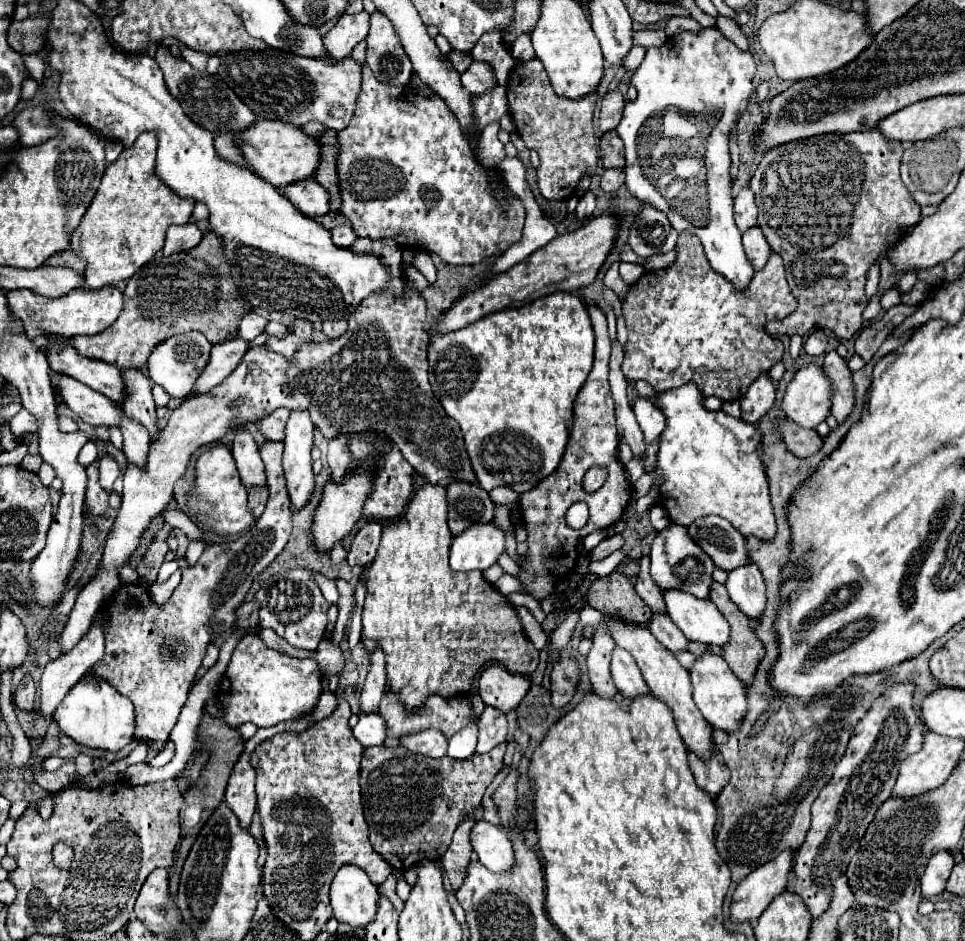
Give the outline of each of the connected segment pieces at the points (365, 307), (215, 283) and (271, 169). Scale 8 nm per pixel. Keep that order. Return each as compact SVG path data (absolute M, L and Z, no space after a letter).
M358 237L352 245L352 251L356 253L376 253L380 261L384 261L390 281L386 287L380 289L380 293L364 299L354 313L348 317L348 331L340 335L340 339L332 341L310 341L308 345L302 345L298 353L294 353L290 359L272 353L266 347L252 347L244 355L244 359L238 363L234 373L224 379L224 383L216 385L216 389L210 389L204 395L196 395L192 399L186 399L176 411L172 411L168 425L160 433L160 441L150 445L150 455L148 455L148 465L146 469L138 469L134 465L128 465L124 473L124 495L122 495L122 507L116 517L114 527L110 529L106 537L106 547L102 555L102 571L84 585L80 591L76 605L72 613L68 615L66 629L62 633L60 645L62 651L68 653L90 629L92 615L98 613L102 603L106 603L108 597L120 587L120 567L128 557L134 555L140 537L144 529L148 527L150 519L156 517L172 499L174 493L174 483L184 475L188 459L196 447L208 445L222 441L232 427L238 425L248 425L256 423L260 417L266 417L272 413L272 409L278 407L288 407L288 409L304 409L310 413L312 423L316 429L322 431L326 439L334 439L338 435L350 435L350 433L362 433L362 431L374 431L380 435L390 437L394 445L400 447L402 455L408 459L408 463L428 481L428 483L438 483L446 479L460 479L468 483L478 483L476 475L472 473L472 463L468 459L464 439L462 439L462 429L460 425L452 419L446 417L444 407L440 405L438 397L430 391L428 383L428 373L426 373L426 347L428 347L428 335L424 329L426 323L426 301L422 293L416 293L414 289L404 289L404 277L400 277L402 269L402 249L398 247L396 241L392 239L362 239Z
M206 233L194 249L170 257L156 255L140 267L126 283L124 309L118 319L102 333L72 337L72 347L82 357L96 357L118 369L142 369L160 341L184 331L200 331L212 345L234 337L246 309L250 307L234 287L228 263L224 261L224 243L216 233Z
M258 121L252 129L242 133L240 141L240 151L244 153L250 169L278 189L310 179L316 173L316 165L320 161L320 141L306 135L298 125L288 125L286 121Z

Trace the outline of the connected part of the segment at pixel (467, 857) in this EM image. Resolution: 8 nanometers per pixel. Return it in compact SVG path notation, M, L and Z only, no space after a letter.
M466 819L464 823L460 823L460 829L456 829L454 839L452 839L448 851L442 857L442 863L446 867L446 873L448 873L448 879L450 879L450 885L452 885L454 891L458 891L462 887L468 863L472 861L470 829L472 829L474 823L476 821L470 821L470 819Z

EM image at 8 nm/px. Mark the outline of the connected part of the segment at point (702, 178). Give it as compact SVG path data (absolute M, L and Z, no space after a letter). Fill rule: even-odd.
M712 27L712 29L702 29L700 33L678 33L678 35L670 37L670 39L666 41L666 45L662 45L662 47L652 47L652 49L646 51L644 61L640 63L640 67L636 69L636 73L634 73L634 77L632 77L632 85L638 89L638 97L636 97L636 101L626 103L622 121L620 121L620 125L616 127L616 133L620 135L620 139L624 141L624 147L626 147L626 169L624 169L624 173L626 173L626 187L628 187L628 191L630 191L632 195L636 195L640 201L652 203L656 209L660 209L662 213L666 213L670 225L672 225L676 231L690 231L690 233L694 233L694 235L702 241L704 253L706 253L712 269L714 269L716 273L720 273L722 277L726 277L726 279L734 285L734 289L736 289L738 293L742 293L742 291L750 285L750 281L752 281L752 277L754 277L754 269L752 269L752 265L750 265L750 261L748 261L748 257L746 257L746 253L744 253L744 249L742 249L742 235L740 235L740 231L738 231L738 227L736 227L736 223L734 223L732 185L730 185L730 175L728 175L728 171L730 171L728 135L730 135L732 123L738 121L738 115L746 109L748 99L754 95L754 85L752 85L754 73L756 73L756 63L754 63L752 53L750 53L750 51L740 51L730 39L726 39L726 37L720 33L720 29ZM670 111L676 111L676 113L680 113L682 117L690 117L692 123L694 123L698 117L702 117L702 123L700 123L700 125L692 125L692 133L690 133L690 127L686 129L686 125L684 125L682 131L680 131L680 129L678 129L678 131L672 131L672 129L668 129L666 125L662 125L662 123L664 123L664 115L670 113Z

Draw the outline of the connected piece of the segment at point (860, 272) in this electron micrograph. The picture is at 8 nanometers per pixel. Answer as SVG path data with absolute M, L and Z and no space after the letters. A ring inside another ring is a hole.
M880 129L846 135L818 135L778 145L764 153L750 181L750 189L754 191L756 205L760 209L758 227L772 251L782 257L788 285L798 301L798 309L794 313L764 325L766 333L778 337L786 333L808 335L812 329L828 329L836 337L854 339L854 335L862 329L862 311L868 305L868 297L864 293L868 267L878 261L880 253L886 253L920 221L920 205L916 205L900 179L902 153L902 143L888 141ZM834 287L842 287L844 291L838 301L830 297Z

